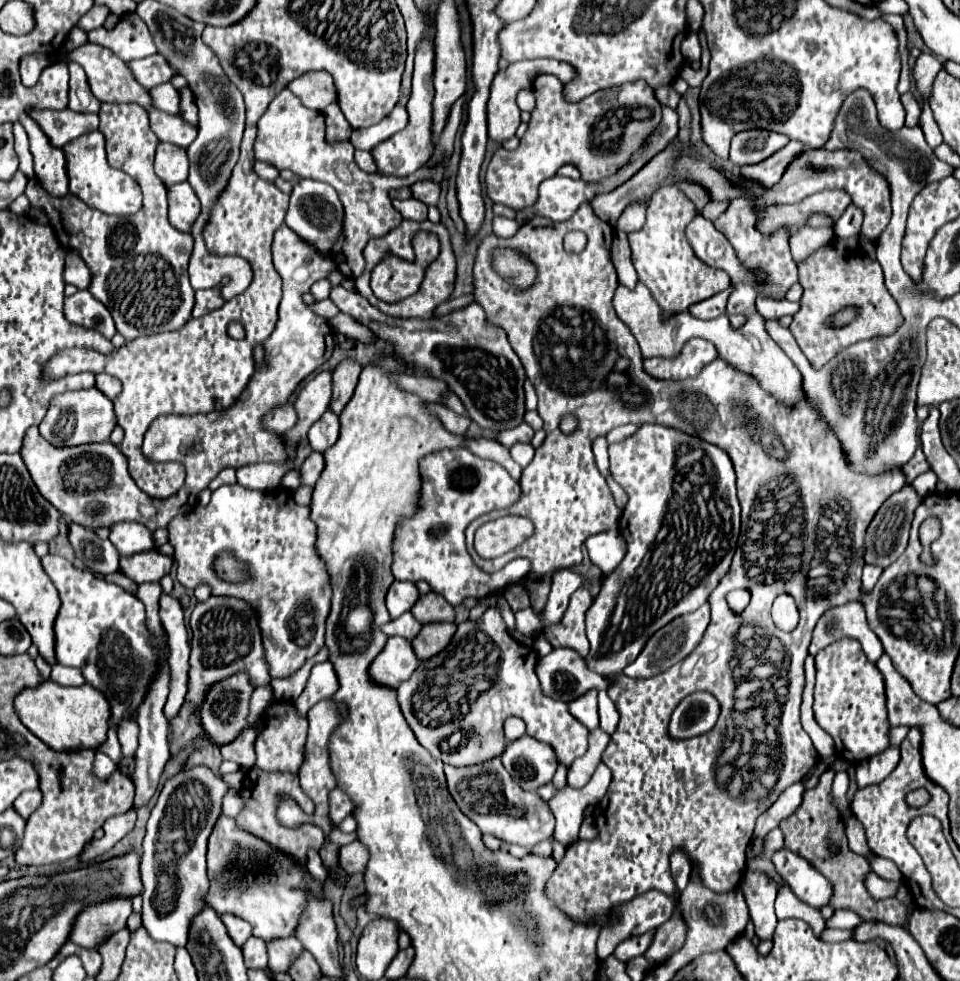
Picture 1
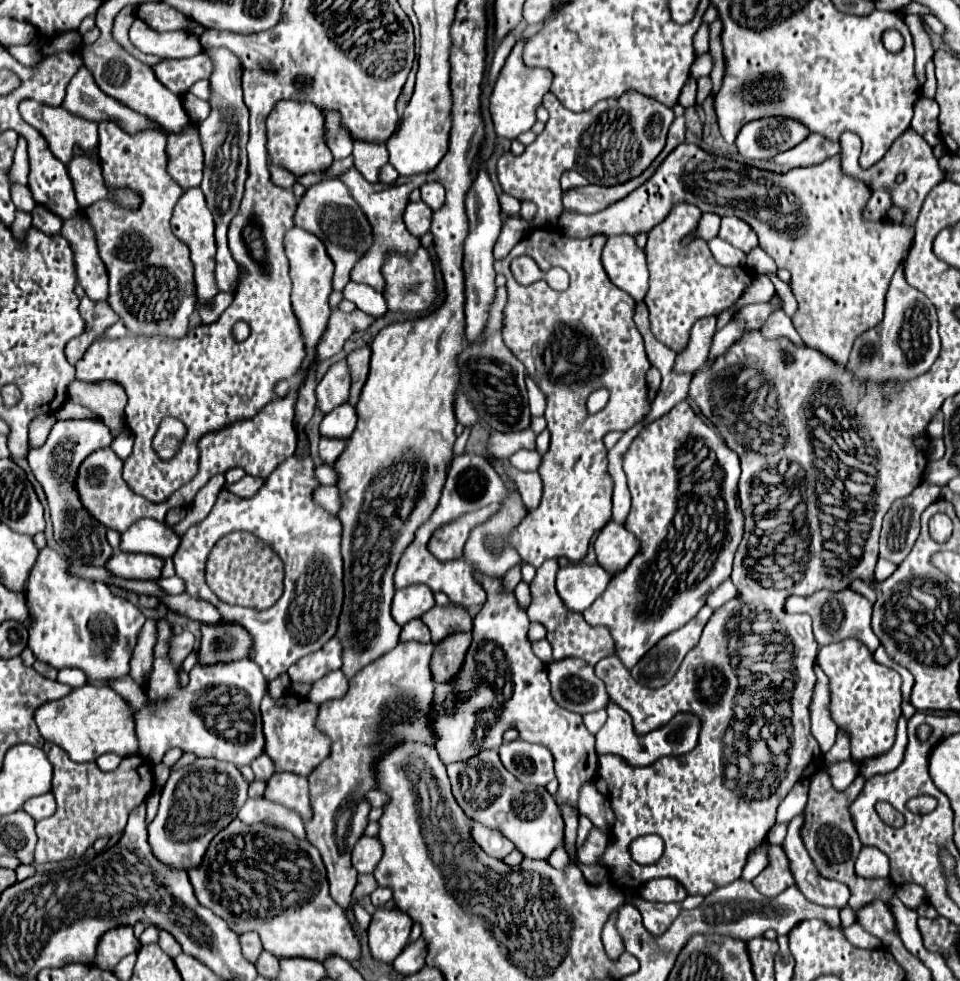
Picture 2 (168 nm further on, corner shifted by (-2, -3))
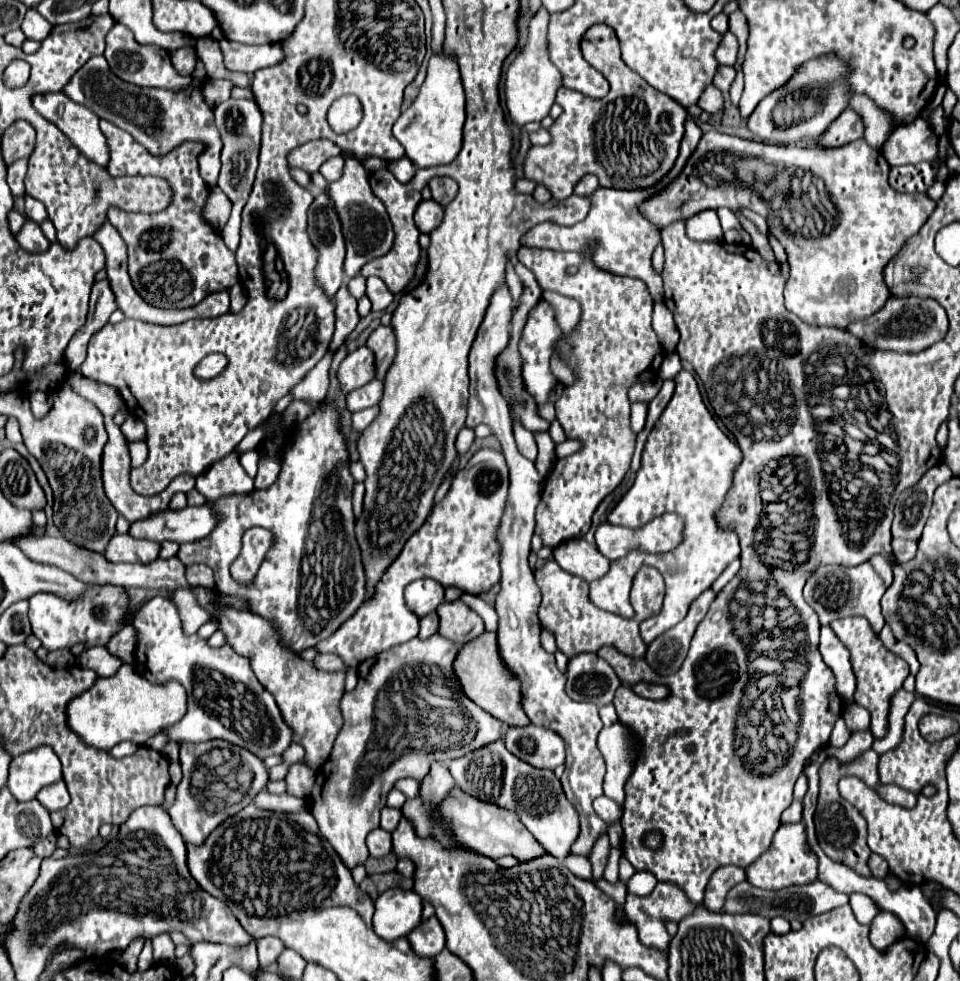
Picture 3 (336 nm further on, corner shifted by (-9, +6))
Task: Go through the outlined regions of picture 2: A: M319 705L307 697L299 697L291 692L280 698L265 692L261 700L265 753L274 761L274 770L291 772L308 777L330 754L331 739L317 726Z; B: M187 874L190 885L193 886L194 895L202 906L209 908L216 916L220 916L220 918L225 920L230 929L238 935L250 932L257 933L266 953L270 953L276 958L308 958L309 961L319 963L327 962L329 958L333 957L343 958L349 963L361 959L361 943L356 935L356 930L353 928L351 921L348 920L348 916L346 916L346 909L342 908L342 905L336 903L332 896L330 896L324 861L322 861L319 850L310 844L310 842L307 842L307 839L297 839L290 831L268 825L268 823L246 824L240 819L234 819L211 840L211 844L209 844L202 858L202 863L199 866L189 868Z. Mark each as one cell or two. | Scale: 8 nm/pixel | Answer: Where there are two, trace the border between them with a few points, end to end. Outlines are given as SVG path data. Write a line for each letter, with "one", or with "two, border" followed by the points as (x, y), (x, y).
A: one
B: one

